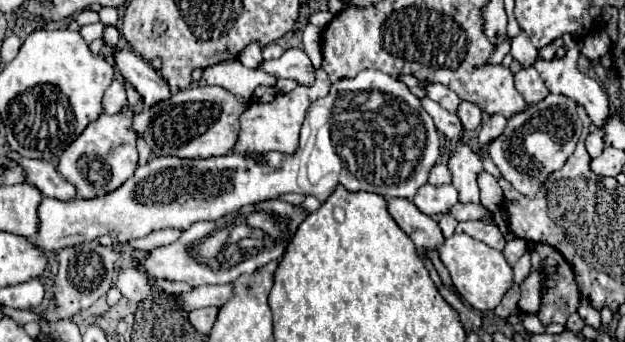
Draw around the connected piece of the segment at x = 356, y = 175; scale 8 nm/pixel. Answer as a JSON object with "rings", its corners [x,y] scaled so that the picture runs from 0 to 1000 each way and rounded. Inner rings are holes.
{"rings":[[[581,205],[562,234],[542,234],[530,246],[523,281],[504,292],[494,310],[482,374],[482,409],[475,444],[462,462],[450,444],[430,444],[427,480],[411,480],[408,468],[392,468],[386,450],[360,450],[347,462],[283,462],[283,456],[254,456],[242,462],[232,485],[222,485],[216,509],[194,538],[194,550],[155,573],[155,579],[120,579],[110,596],[85,579],[69,579],[62,626],[62,678],[53,702],[69,737],[94,737],[110,719],[126,719],[139,702],[152,702],[165,684],[174,684],[181,702],[200,713],[216,696],[232,696],[235,684],[261,667],[299,673],[318,643],[350,643],[366,620],[379,620],[395,596],[411,596],[421,585],[446,579],[459,561],[498,567],[510,591],[520,591],[526,567],[546,538],[558,561],[600,561],[616,579],[642,573],[661,579],[664,561],[683,538],[686,503],[696,485],[702,456],[702,392],[693,368],[690,339],[674,316],[667,281],[654,269],[651,251],[629,234],[610,205]]]}

